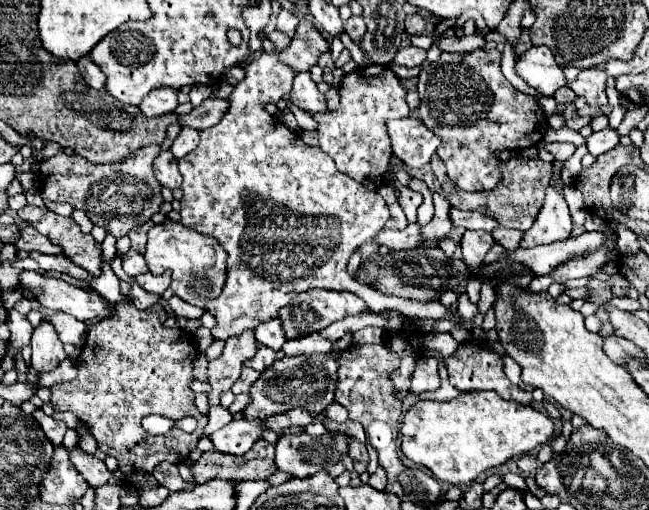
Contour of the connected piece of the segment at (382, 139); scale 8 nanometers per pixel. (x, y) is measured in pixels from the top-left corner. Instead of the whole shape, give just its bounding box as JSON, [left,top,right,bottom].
[314,65,408,183]

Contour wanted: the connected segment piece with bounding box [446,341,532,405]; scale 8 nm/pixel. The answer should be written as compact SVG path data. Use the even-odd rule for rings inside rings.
M468 341L458 347L458 351L452 355L452 359L446 359L446 369L450 375L450 383L458 391L468 391L468 389L492 389L504 399L514 399L520 401L522 405L528 405L532 401L532 393L522 391L520 387L512 385L510 379L504 373L504 363L498 359L498 355L484 343L484 341Z

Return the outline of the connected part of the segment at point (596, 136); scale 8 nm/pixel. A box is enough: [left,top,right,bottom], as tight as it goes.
[586,125,620,155]

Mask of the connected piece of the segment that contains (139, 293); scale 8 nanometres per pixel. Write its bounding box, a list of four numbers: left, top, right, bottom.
[132,283,160,309]

